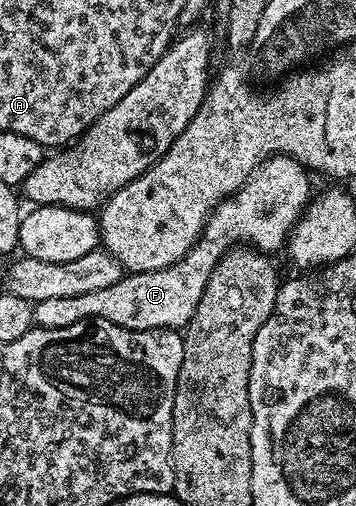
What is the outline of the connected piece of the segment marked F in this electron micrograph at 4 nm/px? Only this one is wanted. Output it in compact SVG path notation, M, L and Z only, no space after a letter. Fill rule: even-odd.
M271 154L255 173L249 187L250 198L254 201L250 214L242 211L238 200L223 202L206 222L194 247L176 264L156 272L123 273L112 288L100 288L100 292L84 292L84 296L63 296L57 300L35 302L34 326L68 328L68 324L83 322L86 318L103 318L129 330L185 328L196 312L196 304L200 304L200 296L204 296L212 268L216 268L227 250L241 243L238 242L241 238L246 241L243 243L253 244L262 252L270 252L270 249L281 251L285 247L291 230L312 197L309 177L311 175L306 167L290 155Z

